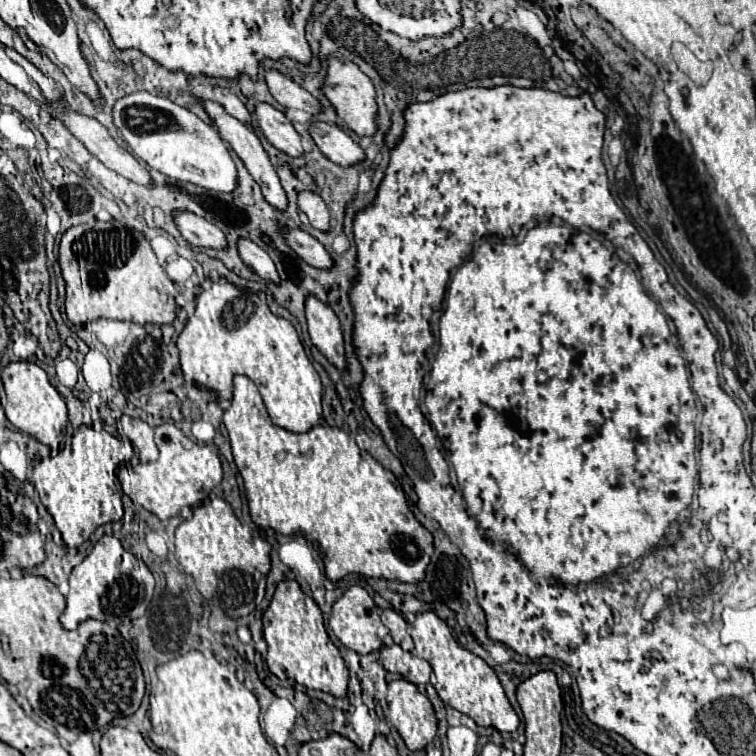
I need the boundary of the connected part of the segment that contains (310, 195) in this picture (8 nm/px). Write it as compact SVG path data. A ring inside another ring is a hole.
M302 190L298 194L298 208L308 216L310 224L318 230L328 230L330 228L330 212L324 204L324 200L314 194L312 190Z

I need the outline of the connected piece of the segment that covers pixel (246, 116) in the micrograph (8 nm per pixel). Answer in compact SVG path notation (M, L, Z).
M214 86L214 98L224 106L224 110L226 110L230 116L238 118L240 122L248 124L248 122L252 120L252 114L244 108L244 104L238 100L238 96L236 96L232 90L222 88L222 86Z

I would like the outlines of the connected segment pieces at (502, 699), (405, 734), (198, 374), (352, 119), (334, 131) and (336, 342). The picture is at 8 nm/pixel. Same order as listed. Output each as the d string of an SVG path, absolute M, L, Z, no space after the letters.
M422 612L416 616L414 624L410 624L408 630L416 644L416 654L428 660L434 670L436 676L434 688L444 704L470 716L478 726L492 726L498 732L510 732L510 734L516 732L520 718L510 706L496 672L482 658L462 648L454 640L448 624L442 618L438 618L434 612Z
M394 680L386 692L385 718L398 730L408 750L422 750L437 734L438 720L430 700L412 682Z
M214 282L196 298L196 312L178 336L178 350L186 382L210 388L220 398L230 400L232 376L244 374L260 388L274 424L290 432L308 432L320 424L320 376L308 360L294 326L270 312L264 292L238 288L230 282Z
M328 56L328 70L324 76L322 92L328 98L328 102L334 106L338 118L344 120L350 130L354 130L360 136L372 136L376 132L376 124L374 124L376 92L370 78L358 66L354 66L354 62L344 62L340 58Z
M312 122L308 132L322 154L340 166L352 166L364 160L364 150L336 124Z
M306 298L306 320L308 332L314 346L340 370L346 368L344 360L344 338L340 332L340 322L324 302L318 298Z

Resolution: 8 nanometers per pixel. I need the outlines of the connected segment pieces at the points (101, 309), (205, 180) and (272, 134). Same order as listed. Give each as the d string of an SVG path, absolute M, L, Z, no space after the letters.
M118 220L72 226L62 234L58 262L66 280L66 316L74 326L96 318L170 324L176 316L172 282L142 232Z
M132 92L116 100L112 120L120 130L120 136L132 148L132 154L158 172L208 190L232 192L236 188L236 166L228 146L220 140L218 132L210 124L202 122L188 108L150 92Z
M262 102L254 108L254 118L272 146L286 152L288 156L304 154L304 150L300 146L300 134L294 130L290 120L280 110Z

